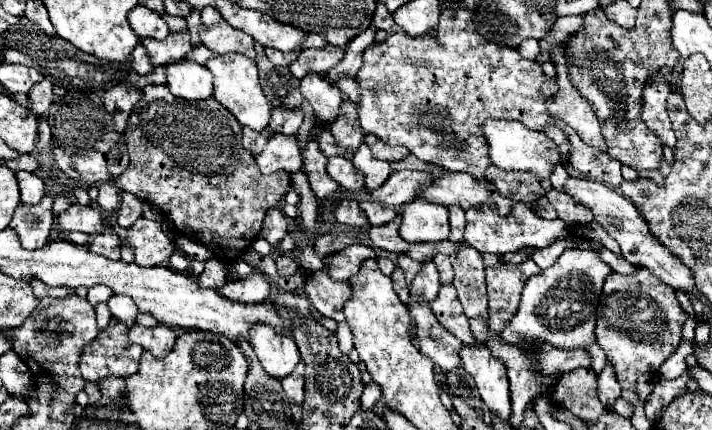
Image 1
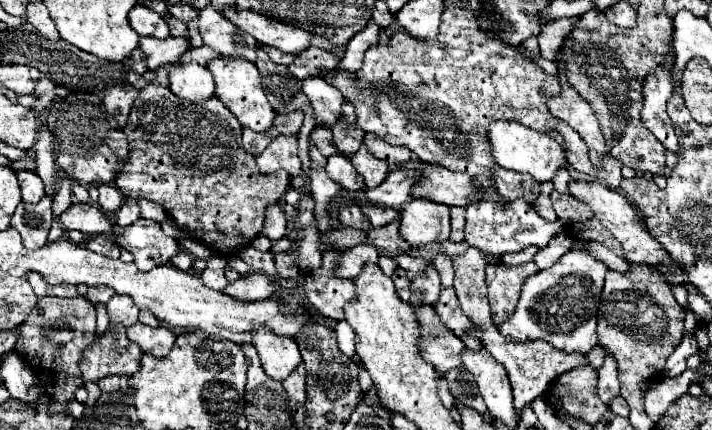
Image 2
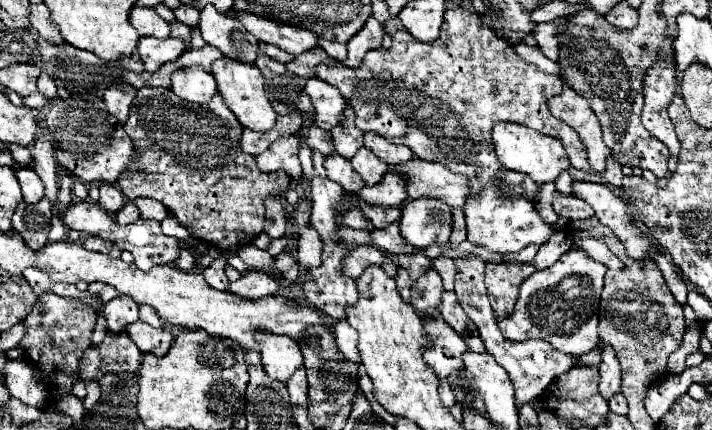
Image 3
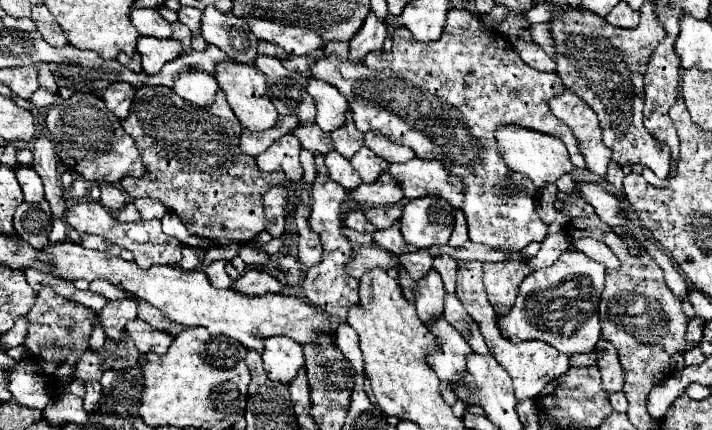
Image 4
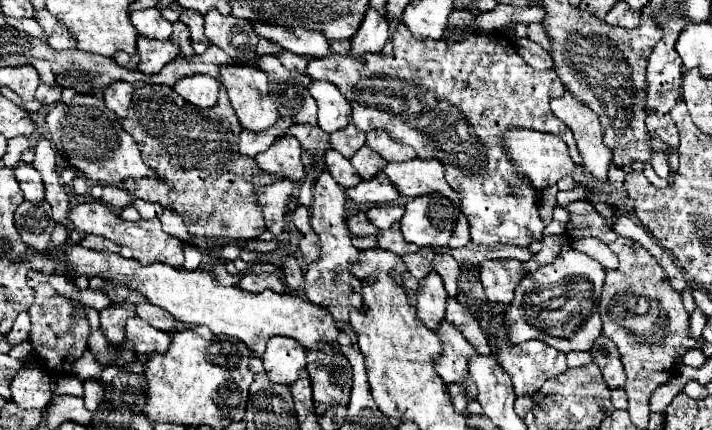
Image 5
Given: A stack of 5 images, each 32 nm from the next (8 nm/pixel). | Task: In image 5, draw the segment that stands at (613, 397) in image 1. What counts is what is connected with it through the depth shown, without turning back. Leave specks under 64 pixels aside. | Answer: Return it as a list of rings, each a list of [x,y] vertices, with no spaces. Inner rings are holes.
[[[604,334],[600,336],[600,340],[596,340],[596,346],[592,346],[592,358],[594,358],[594,364],[598,364],[598,368],[602,370],[602,376],[604,376],[604,382],[610,390],[616,390],[616,388],[624,388],[624,382],[626,382],[626,374],[624,374],[624,368],[622,368],[622,362],[620,362],[620,356],[618,356],[618,350],[616,346],[612,344],[612,340],[608,340]]]

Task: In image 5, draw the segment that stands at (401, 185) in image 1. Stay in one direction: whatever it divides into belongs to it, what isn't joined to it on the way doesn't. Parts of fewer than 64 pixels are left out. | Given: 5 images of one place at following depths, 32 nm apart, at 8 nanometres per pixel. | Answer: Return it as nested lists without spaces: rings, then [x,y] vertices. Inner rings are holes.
[[[380,172],[376,180],[360,182],[356,188],[348,188],[346,194],[356,204],[368,204],[368,202],[388,204],[400,198],[400,192],[396,190],[396,186],[390,182],[390,178],[384,172]]]

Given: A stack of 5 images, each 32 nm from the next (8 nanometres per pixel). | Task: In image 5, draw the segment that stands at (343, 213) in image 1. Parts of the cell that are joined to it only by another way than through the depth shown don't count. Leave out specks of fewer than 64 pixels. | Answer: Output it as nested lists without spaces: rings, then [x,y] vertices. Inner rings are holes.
[[[358,212],[358,214],[348,216],[346,224],[358,236],[368,236],[368,234],[376,234],[378,232],[378,228],[372,222],[368,222],[368,218],[364,216],[364,212]]]

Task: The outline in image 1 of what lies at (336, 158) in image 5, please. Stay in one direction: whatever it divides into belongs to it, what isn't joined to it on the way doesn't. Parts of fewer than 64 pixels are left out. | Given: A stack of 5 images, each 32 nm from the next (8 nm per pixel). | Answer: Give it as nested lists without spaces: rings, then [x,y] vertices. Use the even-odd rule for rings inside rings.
[[[340,156],[328,158],[326,168],[328,168],[328,174],[346,190],[360,190],[364,186],[364,174],[358,168],[354,168],[354,164],[346,158],[340,158]]]

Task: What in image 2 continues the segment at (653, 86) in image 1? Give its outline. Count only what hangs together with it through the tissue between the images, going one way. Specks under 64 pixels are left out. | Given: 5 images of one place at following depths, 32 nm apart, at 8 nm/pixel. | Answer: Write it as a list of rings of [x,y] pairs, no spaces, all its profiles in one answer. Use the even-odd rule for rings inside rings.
[[[656,68],[648,74],[644,82],[644,108],[642,108],[642,120],[644,126],[656,134],[656,138],[672,152],[678,148],[678,140],[672,128],[672,122],[666,114],[666,102],[674,92],[674,80],[670,78],[670,70]]]

